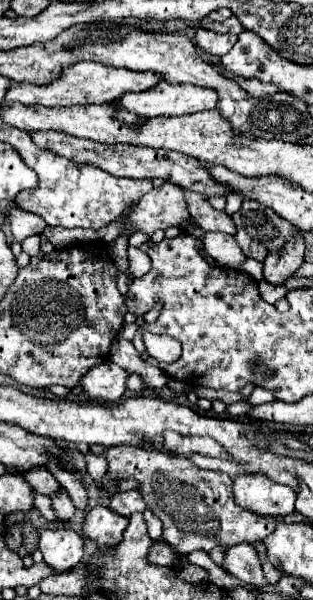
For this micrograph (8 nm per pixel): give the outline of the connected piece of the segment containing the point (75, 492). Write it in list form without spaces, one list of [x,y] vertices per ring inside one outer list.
[[[50,462],[48,464],[48,470],[54,474],[54,478],[62,484],[62,488],[68,492],[72,504],[76,510],[86,510],[88,506],[88,492],[86,488],[82,486],[82,482],[68,470],[62,470],[56,462]]]

